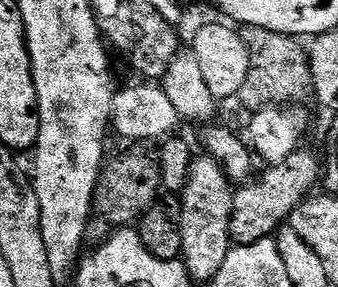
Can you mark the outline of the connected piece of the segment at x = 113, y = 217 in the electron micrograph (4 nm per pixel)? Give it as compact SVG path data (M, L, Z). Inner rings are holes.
M134 143L119 157L111 156L102 166L94 192L92 213L110 227L130 227L154 206L163 192L158 149L150 143Z

